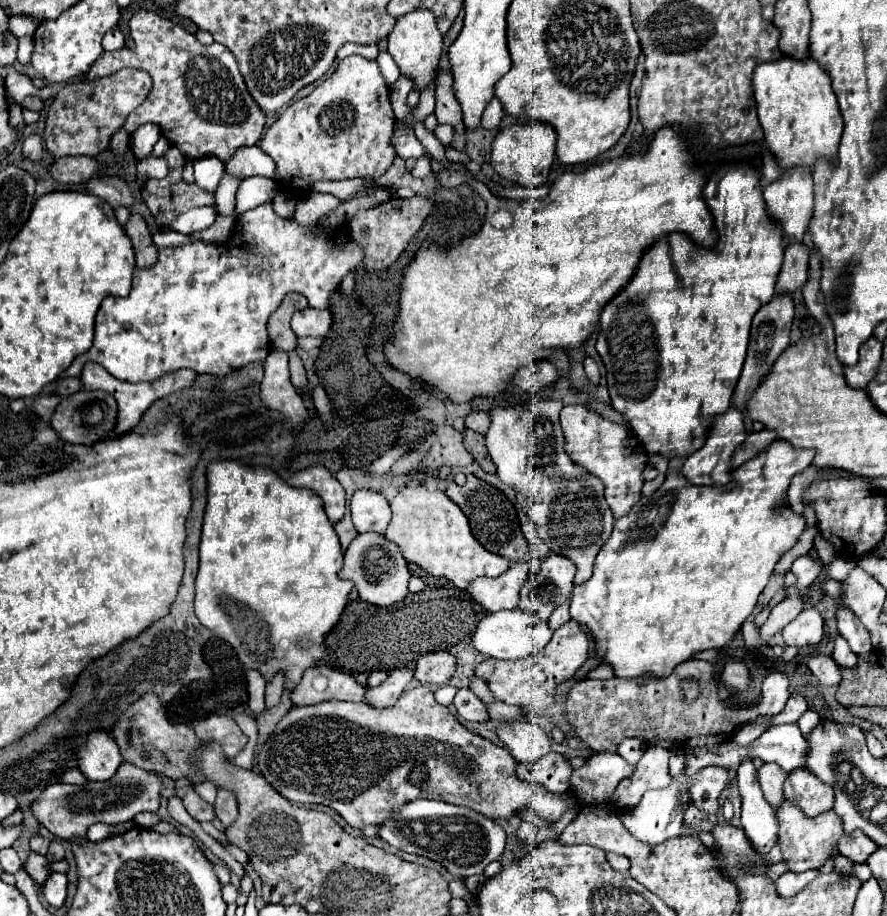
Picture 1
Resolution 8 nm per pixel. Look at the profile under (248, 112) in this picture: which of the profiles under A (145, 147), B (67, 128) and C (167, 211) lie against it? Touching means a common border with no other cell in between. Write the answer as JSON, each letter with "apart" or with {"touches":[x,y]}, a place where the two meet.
{"A":{"touches":[147,123]},"B":{"touches":[117,71]},"C":{"touches":[180,150]}}

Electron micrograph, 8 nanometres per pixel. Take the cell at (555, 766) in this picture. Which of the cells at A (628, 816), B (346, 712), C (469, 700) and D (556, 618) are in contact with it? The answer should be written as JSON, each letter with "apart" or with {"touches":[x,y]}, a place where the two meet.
{"A":"apart","B":{"touches":[535,783]},"C":"apart","D":"apart"}

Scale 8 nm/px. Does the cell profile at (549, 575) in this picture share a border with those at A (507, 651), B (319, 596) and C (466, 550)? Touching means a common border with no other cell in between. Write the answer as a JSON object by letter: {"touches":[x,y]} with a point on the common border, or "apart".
{"A":{"touches":[531,613]},"B":"apart","C":"apart"}

